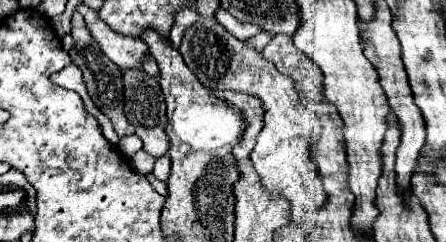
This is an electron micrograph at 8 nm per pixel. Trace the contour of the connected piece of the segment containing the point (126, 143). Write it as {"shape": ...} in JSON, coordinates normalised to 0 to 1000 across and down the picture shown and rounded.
{"shape":[[[283,562],[283,570],[274,570],[269,595],[265,595],[265,620],[269,620],[283,653],[296,653],[314,612],[318,612],[318,579],[314,579],[309,562]]]}

